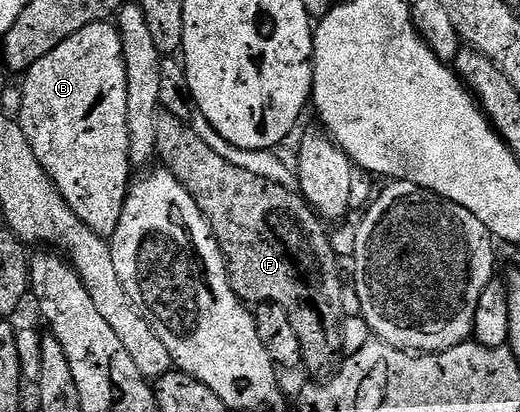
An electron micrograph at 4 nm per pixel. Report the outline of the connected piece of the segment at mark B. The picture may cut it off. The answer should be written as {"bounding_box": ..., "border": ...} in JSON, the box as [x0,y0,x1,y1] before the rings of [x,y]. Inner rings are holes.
{"bounding_box":[17,21,133,239],"border":[[[111,21],[81,27],[77,35],[69,35],[65,43],[53,47],[45,59],[37,59],[22,81],[23,102],[19,105],[17,120],[25,131],[25,139],[29,139],[29,147],[33,147],[33,155],[37,155],[37,163],[41,163],[43,170],[50,175],[77,219],[97,235],[110,239],[117,231],[117,223],[121,223],[121,211],[133,181],[129,123],[125,115],[129,91],[125,83],[123,44],[118,28]]]}

